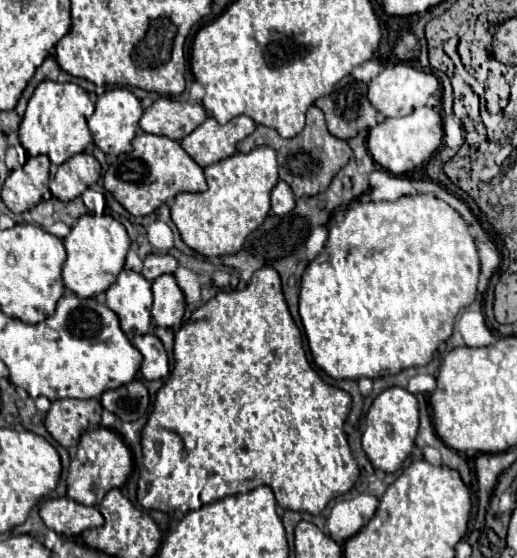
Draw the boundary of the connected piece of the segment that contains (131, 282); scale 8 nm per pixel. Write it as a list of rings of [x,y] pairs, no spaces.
[[[122,270],[116,282],[106,290],[106,306],[118,314],[120,328],[126,336],[146,334],[150,330],[152,292],[142,274]]]

